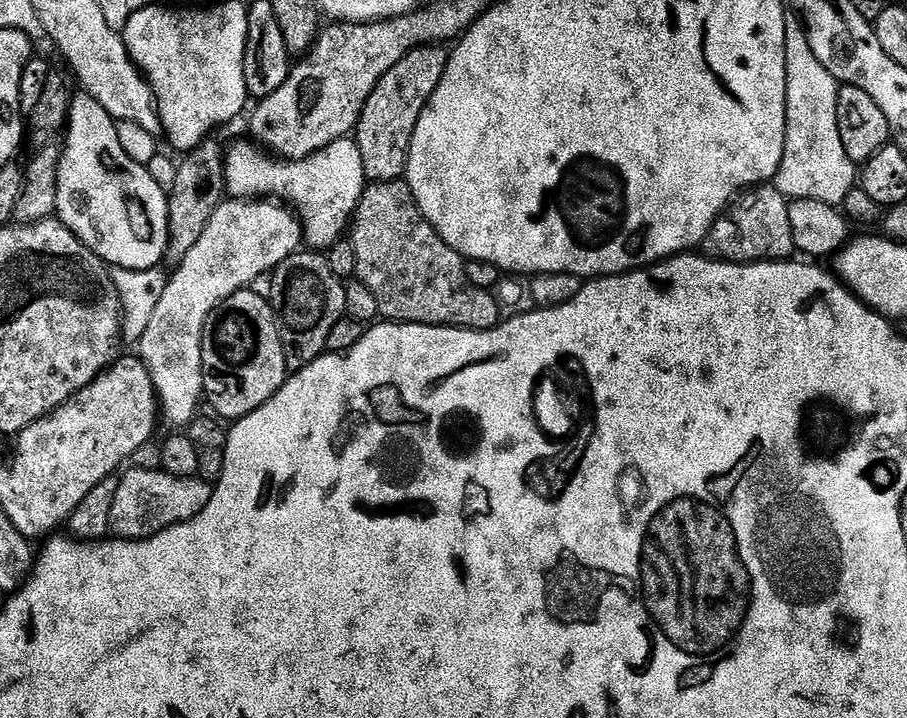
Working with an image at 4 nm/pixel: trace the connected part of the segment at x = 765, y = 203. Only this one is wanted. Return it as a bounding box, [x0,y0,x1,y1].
[702,186,797,264]

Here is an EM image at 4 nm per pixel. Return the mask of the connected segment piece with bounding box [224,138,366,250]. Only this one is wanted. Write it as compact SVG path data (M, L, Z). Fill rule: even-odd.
M355 139L334 142L304 160L277 158L259 143L248 140L240 140L227 149L224 157L227 195L238 200L279 198L295 206L302 217L307 243L312 243L316 250L331 249L349 231L366 187L362 150Z

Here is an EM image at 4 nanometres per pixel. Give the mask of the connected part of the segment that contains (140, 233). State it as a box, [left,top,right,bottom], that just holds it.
[56,94,169,272]

